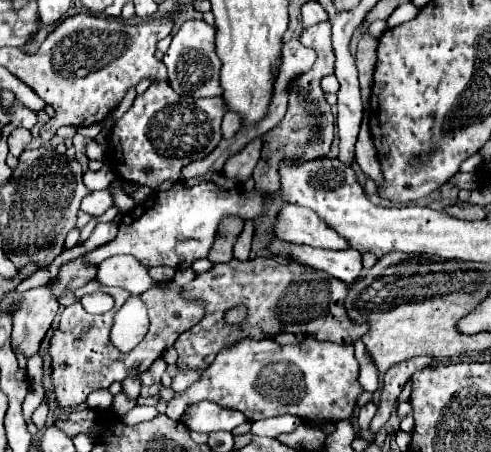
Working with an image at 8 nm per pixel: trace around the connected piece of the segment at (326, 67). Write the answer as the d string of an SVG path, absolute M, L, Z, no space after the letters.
M321 21L309 29L305 29L301 33L301 43L305 47L313 47L317 49L317 61L313 65L311 71L307 71L305 75L297 77L289 89L289 107L287 113L283 117L283 121L271 129L269 133L263 135L263 153L261 159L255 167L253 173L253 181L255 181L255 189L257 191L265 191L265 193L277 193L279 191L279 159L283 157L299 157L299 159L313 159L319 155L327 155L331 141L333 141L333 133L335 133L335 117L331 113L329 103L323 97L323 91L319 87L321 77L331 75L333 73L333 65L335 65L335 55L333 55L333 47L331 47L331 23L329 21Z

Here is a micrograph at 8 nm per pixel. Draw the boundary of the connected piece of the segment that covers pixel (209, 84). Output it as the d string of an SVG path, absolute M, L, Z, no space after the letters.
M189 19L175 33L171 47L163 55L163 63L169 71L169 85L179 95L191 97L215 97L221 95L219 87L219 57L215 55L215 29L203 19Z

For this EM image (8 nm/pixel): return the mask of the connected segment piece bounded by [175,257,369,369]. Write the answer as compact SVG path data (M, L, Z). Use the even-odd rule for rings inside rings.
M255 257L247 261L233 259L229 263L217 263L209 271L197 273L195 279L183 287L183 295L187 301L201 301L205 305L205 315L175 341L179 353L177 365L181 369L207 369L211 359L215 359L227 343L235 343L243 337L265 339L287 331L295 335L309 333L333 343L355 343L369 329L369 323L355 323L347 315L347 285L343 281L295 261L279 263L273 257ZM279 301L283 301L283 313L279 311ZM235 305L245 305L249 315L241 325L227 325L223 313Z

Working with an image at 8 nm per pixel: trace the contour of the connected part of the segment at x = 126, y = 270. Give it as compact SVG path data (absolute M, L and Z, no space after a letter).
M115 255L105 259L97 267L95 281L103 287L125 287L133 295L139 295L155 285L155 281L147 273L147 267L143 267L129 255Z

